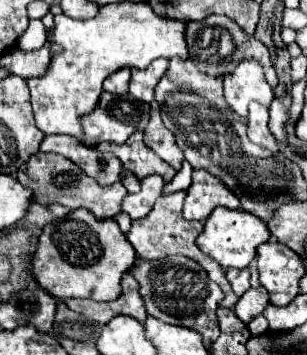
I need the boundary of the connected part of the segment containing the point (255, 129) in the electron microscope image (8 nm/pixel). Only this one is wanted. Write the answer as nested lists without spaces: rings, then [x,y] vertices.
[[[250,103],[250,115],[248,115],[248,137],[260,145],[266,147],[270,151],[278,151],[280,145],[276,143],[276,139],[270,135],[268,129],[268,109],[262,107],[260,103]]]

